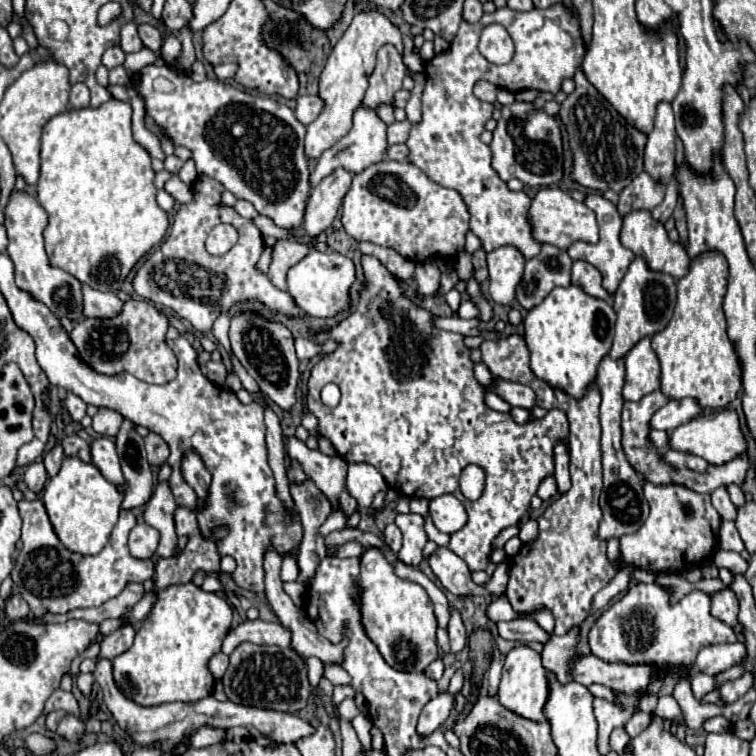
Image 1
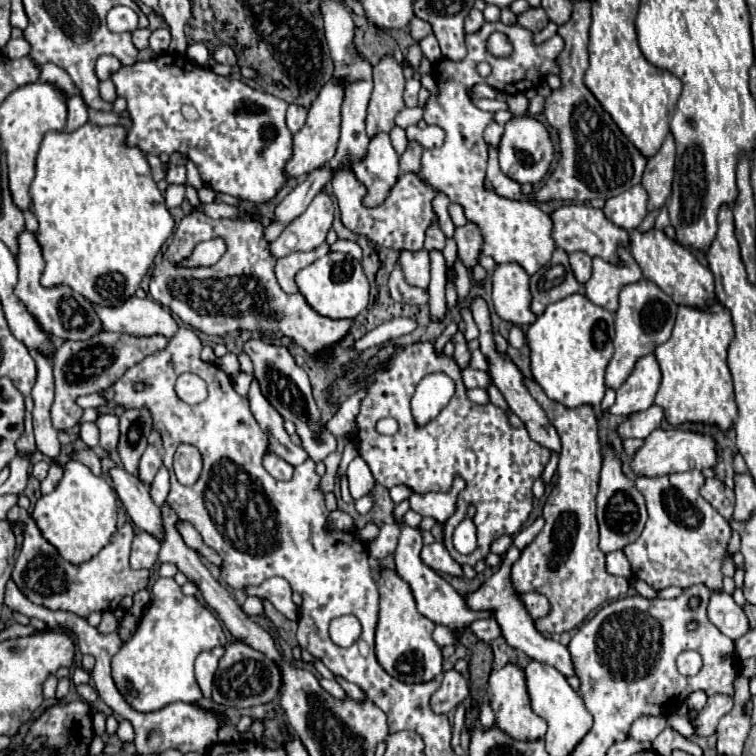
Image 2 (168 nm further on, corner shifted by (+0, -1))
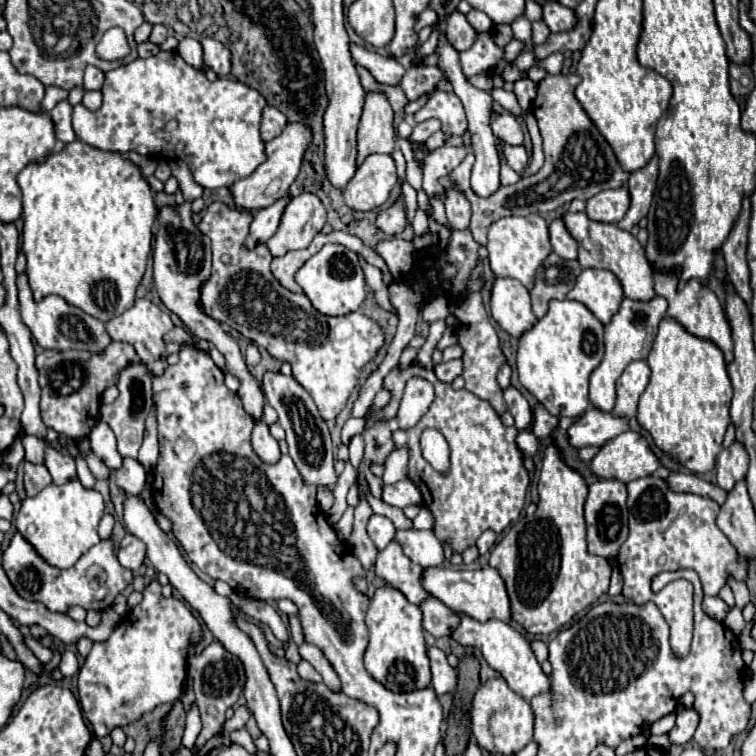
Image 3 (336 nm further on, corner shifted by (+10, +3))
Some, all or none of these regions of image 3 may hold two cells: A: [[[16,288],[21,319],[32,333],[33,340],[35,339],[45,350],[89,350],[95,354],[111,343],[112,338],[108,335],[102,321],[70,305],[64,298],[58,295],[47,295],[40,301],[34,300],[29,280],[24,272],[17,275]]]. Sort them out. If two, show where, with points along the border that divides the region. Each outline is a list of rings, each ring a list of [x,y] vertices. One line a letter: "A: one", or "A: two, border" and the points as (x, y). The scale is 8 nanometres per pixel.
A: one

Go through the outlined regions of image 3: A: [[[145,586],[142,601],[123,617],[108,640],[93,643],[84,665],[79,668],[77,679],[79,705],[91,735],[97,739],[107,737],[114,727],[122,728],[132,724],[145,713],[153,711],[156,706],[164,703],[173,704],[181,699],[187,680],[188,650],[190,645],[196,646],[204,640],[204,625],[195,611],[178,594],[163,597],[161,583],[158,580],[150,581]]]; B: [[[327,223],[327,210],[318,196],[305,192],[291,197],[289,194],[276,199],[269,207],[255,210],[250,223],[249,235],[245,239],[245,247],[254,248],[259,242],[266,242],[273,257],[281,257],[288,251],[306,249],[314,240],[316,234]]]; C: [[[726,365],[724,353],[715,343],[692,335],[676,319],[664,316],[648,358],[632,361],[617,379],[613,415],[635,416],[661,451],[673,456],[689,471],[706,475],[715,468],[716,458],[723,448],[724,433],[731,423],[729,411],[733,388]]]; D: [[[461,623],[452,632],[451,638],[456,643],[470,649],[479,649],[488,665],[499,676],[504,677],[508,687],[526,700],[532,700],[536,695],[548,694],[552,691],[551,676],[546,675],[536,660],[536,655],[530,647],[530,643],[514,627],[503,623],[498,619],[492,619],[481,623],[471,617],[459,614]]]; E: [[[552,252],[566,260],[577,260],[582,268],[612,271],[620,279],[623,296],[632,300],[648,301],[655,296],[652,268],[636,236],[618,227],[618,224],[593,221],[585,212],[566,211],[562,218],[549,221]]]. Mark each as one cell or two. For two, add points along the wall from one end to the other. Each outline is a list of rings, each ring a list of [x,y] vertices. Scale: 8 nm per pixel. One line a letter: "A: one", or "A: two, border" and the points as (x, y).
A: one
B: two, border (291, 197), (283, 210), (279, 225), (273, 234), (264, 241)
C: two, border (645, 360), (649, 367), (650, 375), (644, 390), (638, 397), (635, 416)
D: one
E: two, border (561, 218), (567, 232), (577, 243), (577, 259)

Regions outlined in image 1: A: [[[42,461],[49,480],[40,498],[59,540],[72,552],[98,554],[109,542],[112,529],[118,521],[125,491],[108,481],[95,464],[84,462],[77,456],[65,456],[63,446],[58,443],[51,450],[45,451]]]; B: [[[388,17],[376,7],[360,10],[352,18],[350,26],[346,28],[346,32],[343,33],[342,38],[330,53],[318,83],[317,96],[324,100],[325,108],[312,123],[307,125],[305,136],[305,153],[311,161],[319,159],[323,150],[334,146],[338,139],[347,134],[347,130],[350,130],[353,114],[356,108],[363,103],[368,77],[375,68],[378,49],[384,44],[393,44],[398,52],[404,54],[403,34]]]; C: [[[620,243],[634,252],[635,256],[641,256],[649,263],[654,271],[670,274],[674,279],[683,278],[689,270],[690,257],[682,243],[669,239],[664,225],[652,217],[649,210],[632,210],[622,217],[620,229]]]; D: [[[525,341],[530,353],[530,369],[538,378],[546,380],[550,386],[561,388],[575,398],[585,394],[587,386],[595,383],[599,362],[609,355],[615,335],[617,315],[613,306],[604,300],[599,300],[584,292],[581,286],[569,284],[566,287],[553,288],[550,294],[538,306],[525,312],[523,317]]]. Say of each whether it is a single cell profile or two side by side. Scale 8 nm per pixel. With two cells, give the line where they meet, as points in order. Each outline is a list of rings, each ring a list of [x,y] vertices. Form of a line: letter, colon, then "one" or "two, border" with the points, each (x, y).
A: two, border (65, 456), (58, 467), (58, 471), (49, 477)
B: one
C: one
D: one

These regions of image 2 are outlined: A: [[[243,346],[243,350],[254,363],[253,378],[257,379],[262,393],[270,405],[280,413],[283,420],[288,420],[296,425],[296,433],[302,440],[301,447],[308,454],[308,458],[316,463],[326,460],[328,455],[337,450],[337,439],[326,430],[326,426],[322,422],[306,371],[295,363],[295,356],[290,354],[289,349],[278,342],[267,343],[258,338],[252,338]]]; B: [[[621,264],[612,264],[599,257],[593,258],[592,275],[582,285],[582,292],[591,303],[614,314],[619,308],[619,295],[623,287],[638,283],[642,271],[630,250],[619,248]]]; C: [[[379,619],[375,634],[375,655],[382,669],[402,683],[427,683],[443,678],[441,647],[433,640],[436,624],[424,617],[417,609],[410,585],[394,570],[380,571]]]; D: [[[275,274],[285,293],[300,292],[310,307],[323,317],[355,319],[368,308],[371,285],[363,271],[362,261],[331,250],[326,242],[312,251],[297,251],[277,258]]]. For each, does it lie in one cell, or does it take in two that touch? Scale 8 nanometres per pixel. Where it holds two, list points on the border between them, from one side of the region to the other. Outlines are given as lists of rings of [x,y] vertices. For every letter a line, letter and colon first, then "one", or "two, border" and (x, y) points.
A: one
B: one
C: one
D: two, border (330, 251), (308, 264), (295, 276), (294, 280), (299, 291)

